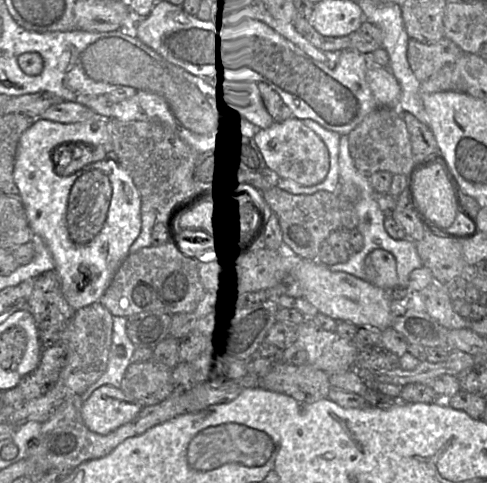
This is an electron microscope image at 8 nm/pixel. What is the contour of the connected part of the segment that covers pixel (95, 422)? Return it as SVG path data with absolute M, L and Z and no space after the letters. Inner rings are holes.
M104 385L83 402L82 418L89 430L107 435L133 420L142 408L136 399L126 396L120 388Z

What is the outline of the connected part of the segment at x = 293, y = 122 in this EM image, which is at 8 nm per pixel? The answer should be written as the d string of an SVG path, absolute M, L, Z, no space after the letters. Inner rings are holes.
M291 117L274 122L267 128L258 128L257 136L262 144L267 167L278 173L280 179L291 179L303 186L314 186L323 182L329 172L329 150L311 128L302 120Z

